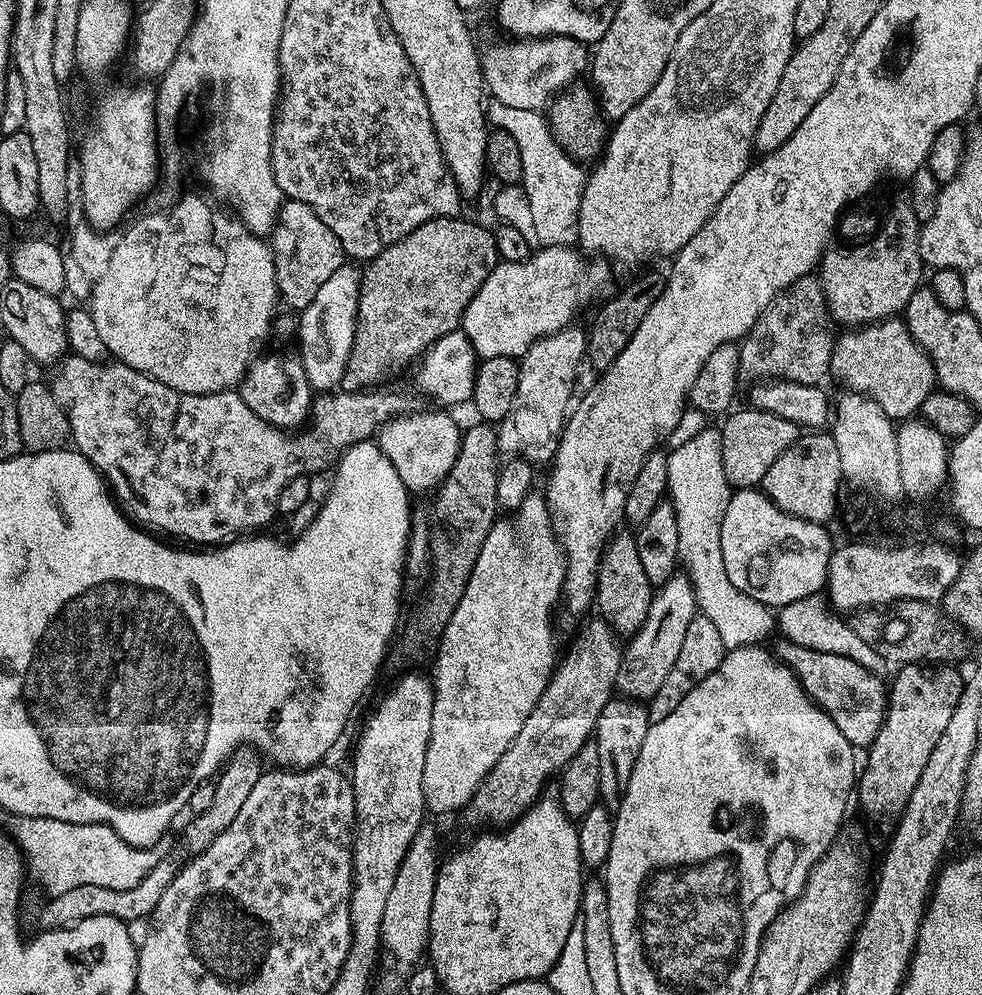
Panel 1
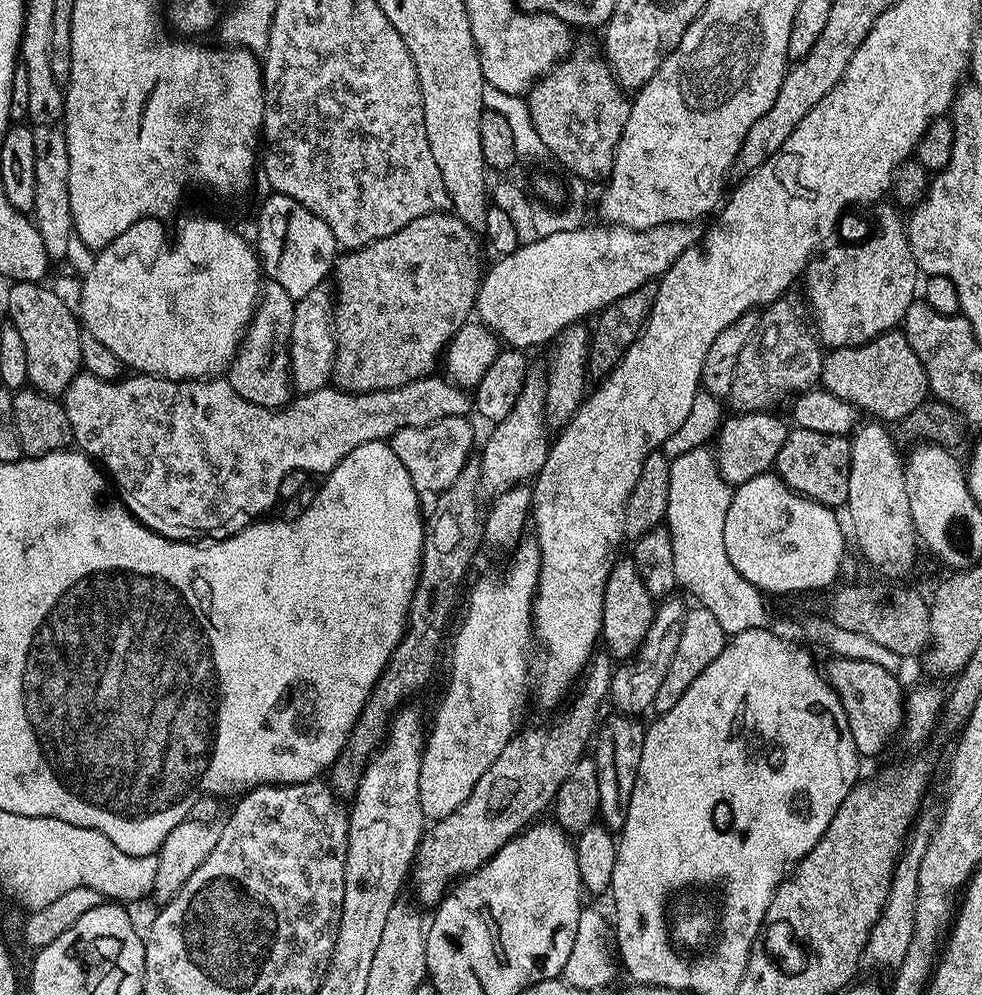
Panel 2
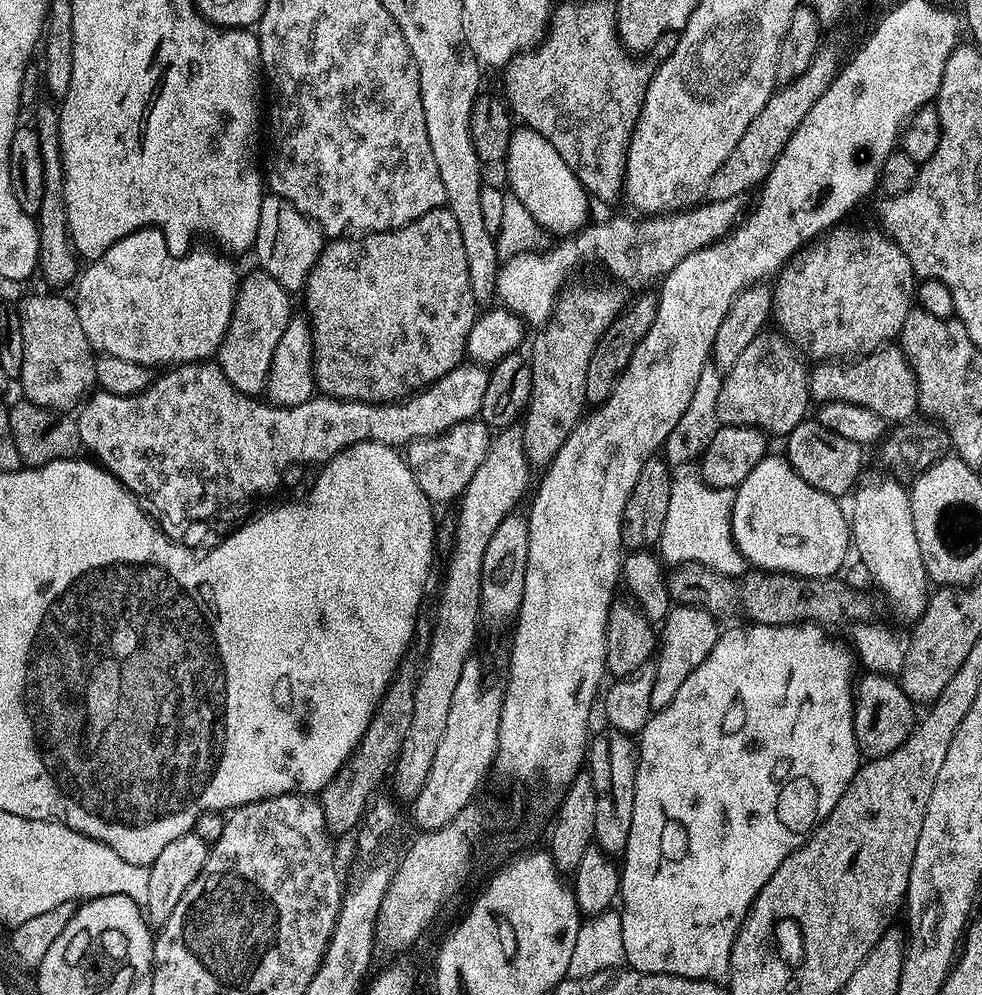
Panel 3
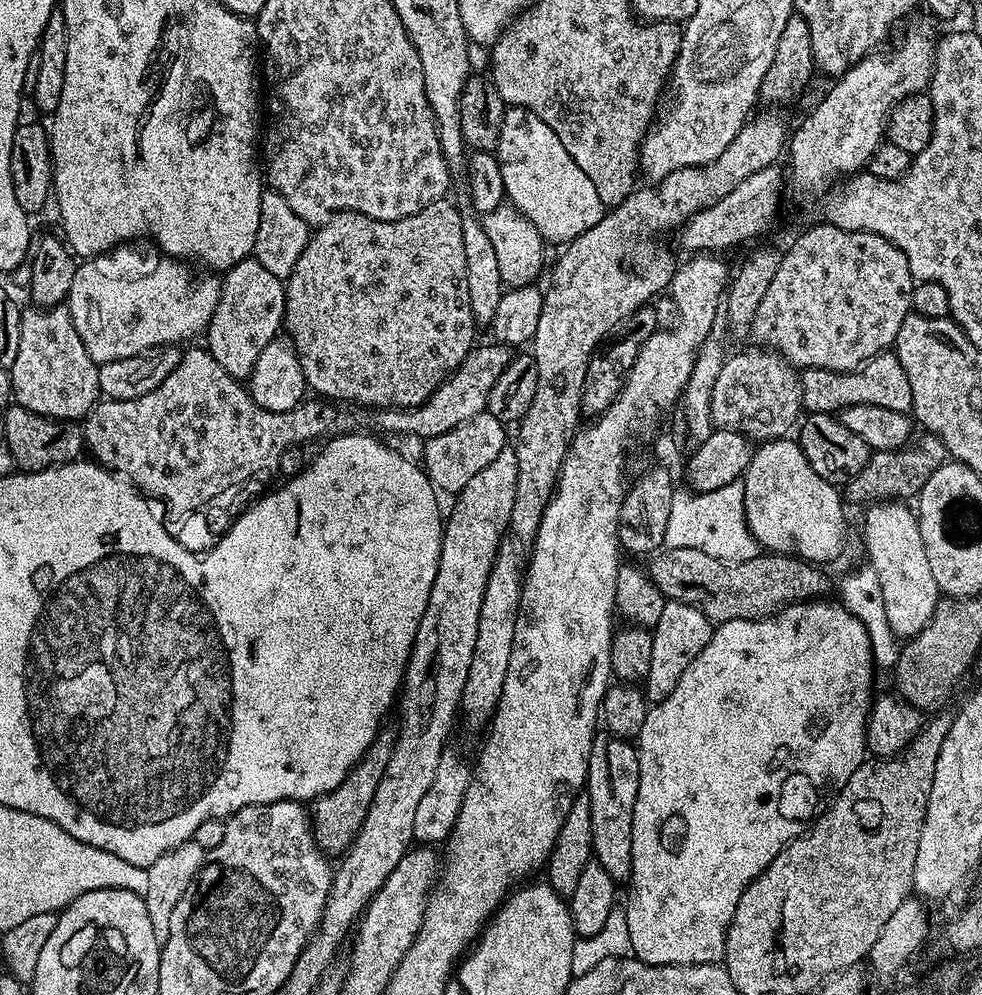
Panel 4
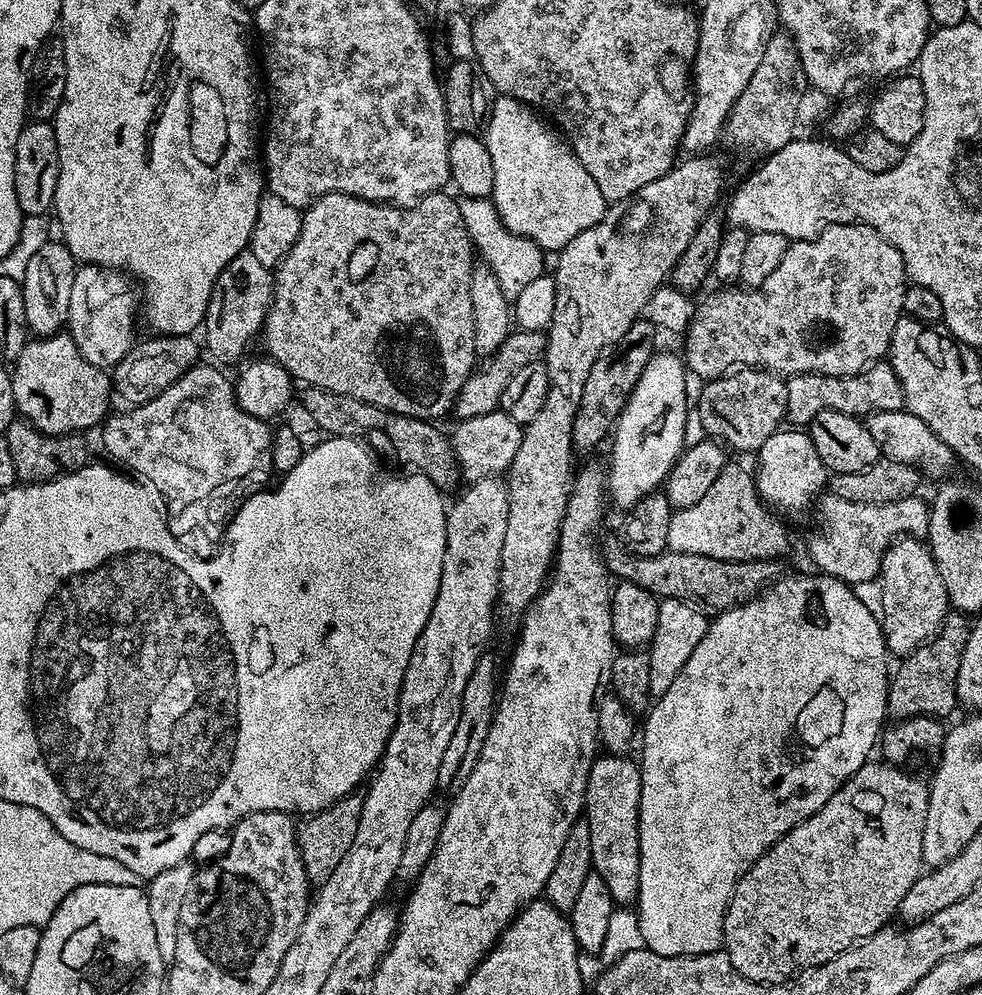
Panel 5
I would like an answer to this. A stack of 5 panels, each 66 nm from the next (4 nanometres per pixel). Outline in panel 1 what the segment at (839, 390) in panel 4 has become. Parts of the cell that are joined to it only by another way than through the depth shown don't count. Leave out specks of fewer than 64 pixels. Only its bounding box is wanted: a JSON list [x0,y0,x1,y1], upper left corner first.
[828,319,938,422]

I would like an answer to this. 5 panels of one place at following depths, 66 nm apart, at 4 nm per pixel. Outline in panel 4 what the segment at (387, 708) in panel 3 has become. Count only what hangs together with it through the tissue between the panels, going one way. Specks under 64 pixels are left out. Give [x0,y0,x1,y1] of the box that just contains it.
[310,727,396,854]

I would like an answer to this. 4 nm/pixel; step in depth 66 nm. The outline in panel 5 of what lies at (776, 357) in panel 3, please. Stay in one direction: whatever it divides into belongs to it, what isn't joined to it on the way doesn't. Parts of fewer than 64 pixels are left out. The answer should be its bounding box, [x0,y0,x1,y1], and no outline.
[694,366,788,453]

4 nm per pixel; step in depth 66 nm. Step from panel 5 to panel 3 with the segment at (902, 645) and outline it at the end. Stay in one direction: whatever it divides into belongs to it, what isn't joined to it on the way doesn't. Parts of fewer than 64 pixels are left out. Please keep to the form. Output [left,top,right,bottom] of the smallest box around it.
[850,478,930,622]

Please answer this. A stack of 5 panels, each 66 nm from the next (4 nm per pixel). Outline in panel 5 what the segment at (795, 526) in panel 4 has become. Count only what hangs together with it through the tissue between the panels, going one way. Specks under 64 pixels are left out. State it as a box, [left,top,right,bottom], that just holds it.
[754,428,830,512]

